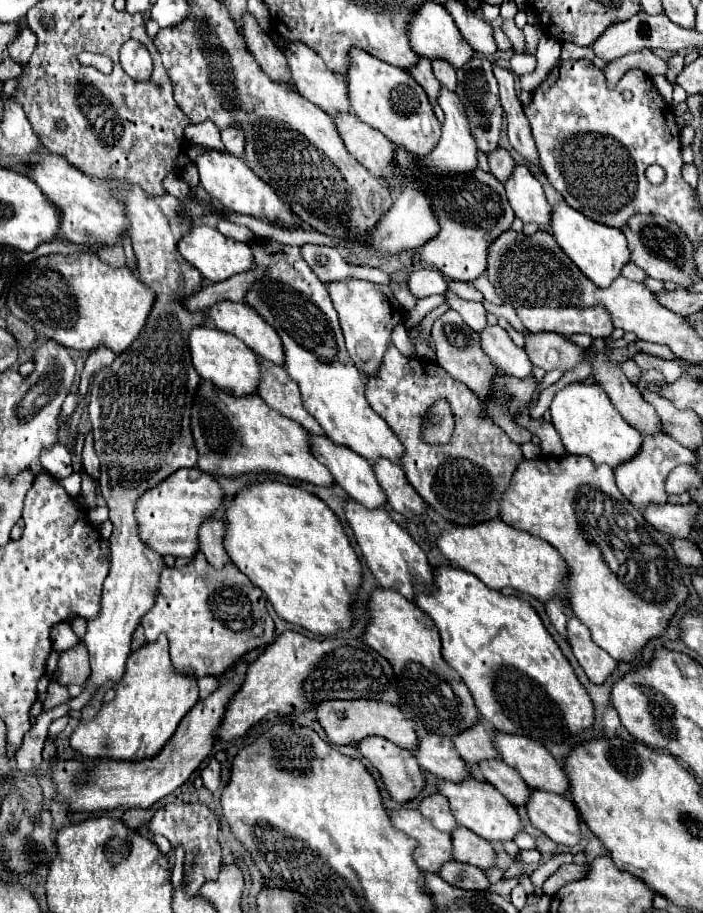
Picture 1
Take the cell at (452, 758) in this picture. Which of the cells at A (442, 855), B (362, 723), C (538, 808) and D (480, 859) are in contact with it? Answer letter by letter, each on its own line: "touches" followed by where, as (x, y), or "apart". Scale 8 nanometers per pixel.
A: apart
B: touches (416, 743)
C: apart
D: apart

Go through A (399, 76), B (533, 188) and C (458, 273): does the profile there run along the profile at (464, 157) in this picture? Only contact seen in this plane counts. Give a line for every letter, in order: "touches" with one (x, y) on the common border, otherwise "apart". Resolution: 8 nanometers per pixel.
A: touches (437, 142)
B: apart
C: touches (455, 174)

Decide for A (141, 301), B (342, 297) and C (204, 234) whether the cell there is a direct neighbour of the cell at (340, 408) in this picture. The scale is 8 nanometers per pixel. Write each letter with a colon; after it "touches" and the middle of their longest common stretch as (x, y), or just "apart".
A: apart
B: touches (342, 333)
C: touches (252, 256)

